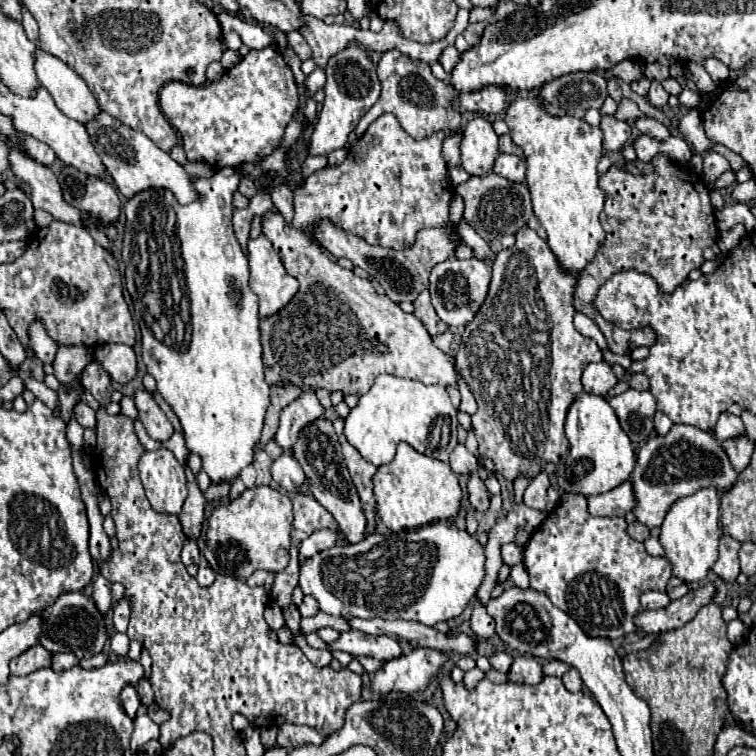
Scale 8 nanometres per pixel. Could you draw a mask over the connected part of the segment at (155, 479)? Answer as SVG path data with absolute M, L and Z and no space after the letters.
M145 452L139 460L141 482L155 512L179 514L187 498L185 472L173 452Z

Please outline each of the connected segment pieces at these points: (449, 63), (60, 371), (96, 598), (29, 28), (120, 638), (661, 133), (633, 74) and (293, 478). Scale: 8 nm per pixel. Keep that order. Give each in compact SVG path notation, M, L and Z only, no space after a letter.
M447 46L443 50L443 56L441 56L441 66L445 68L445 72L451 72L455 68L455 64L459 62L459 52L455 46Z
M59 344L57 356L55 356L55 362L53 362L57 380L61 384L71 384L73 378L77 378L81 374L85 364L89 364L89 360L91 360L91 348Z
M97 576L93 582L93 596L91 600L95 602L97 610L107 616L107 608L111 608L113 604L113 594L111 594L111 582L105 580L103 576Z
M23 8L23 28L25 28L25 34L29 40L37 40L39 38L39 28L37 28L37 22L35 18L31 16L31 12L27 8Z
M113 632L113 634L111 634L111 650L113 650L117 656L127 656L129 636L127 636L127 634L121 634L121 632Z
M647 116L637 118L637 120L635 120L635 126L637 126L637 130L639 130L641 134L649 134L649 136L653 136L655 140L665 140L665 138L671 136L669 130L667 130L661 122L657 122L657 120L653 120L653 118L647 118Z
M623 60L613 68L613 76L631 84L633 80L637 80L637 76L643 76L643 70L639 68L639 64L635 60Z
M283 454L279 456L273 466L271 466L271 474L273 474L273 480L287 492L293 492L297 490L303 480L305 480L305 474L301 470L301 466L297 464L297 460L291 456L291 454Z

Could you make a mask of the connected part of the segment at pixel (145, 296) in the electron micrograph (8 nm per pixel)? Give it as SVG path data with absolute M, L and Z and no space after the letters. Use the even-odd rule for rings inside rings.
M219 168L215 172L213 178L195 178L195 188L199 192L199 198L193 200L187 206L177 204L177 200L173 198L171 192L165 190L145 190L135 194L133 198L129 198L129 202L125 204L125 214L127 214L127 228L123 228L123 244L122 260L125 260L125 286L129 288L133 300L135 300L135 320L139 322L139 318L143 316L145 324L149 324L149 328L145 328L145 336L143 336L143 362L147 366L147 372L157 380L157 390L161 392L161 396L165 398L165 402L173 408L173 412L177 414L183 434L185 434L185 444L187 450L191 454L201 456L201 468L207 472L207 476L211 478L213 484L221 484L221 482L231 482L239 476L243 466L249 466L253 462L253 450L261 438L261 428L263 428L263 418L265 412L269 408L269 384L265 382L265 374L263 374L263 362L261 362L261 342L259 342L259 314L257 314L257 296L253 294L253 290L249 288L249 264L247 264L247 256L241 252L239 242L233 234L233 226L231 226L231 214L233 214L233 204L231 204L231 196L239 186L239 178L241 174L235 168ZM133 248L139 248L139 264L133 266Z

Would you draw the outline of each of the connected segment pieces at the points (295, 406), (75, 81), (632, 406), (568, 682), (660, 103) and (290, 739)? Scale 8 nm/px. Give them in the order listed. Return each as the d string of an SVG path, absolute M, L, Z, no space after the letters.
M305 388L297 400L293 400L289 406L283 408L279 418L279 428L275 434L275 440L283 448L293 448L297 440L297 432L309 424L309 420L317 420L323 416L323 406L315 396L315 390Z
M37 50L35 72L43 88L49 90L49 94L55 98L57 108L65 116L87 124L101 112L89 86L65 62L49 56L43 50Z
M629 388L623 394L609 398L621 428L631 438L633 444L641 444L649 440L653 432L653 414L655 414L655 398L649 390L637 392Z
M571 668L567 674L563 674L563 684L569 692L579 692L583 686L583 680L575 668Z
M651 82L651 88L649 88L649 94L647 94L647 100L655 106L655 108L663 108L665 104L667 104L667 98L669 98L669 94L661 88L661 84L659 82Z
M283 724L279 728L279 734L277 734L277 744L281 746L287 746L289 750L293 748L299 748L299 746L305 746L305 744L323 744L325 742L325 736L319 734L315 728L309 728L309 726L297 726L297 724Z

